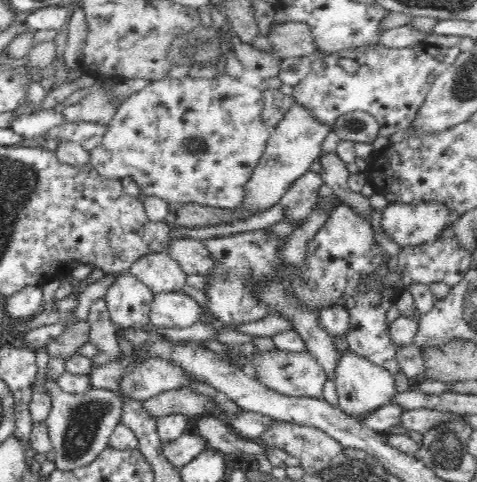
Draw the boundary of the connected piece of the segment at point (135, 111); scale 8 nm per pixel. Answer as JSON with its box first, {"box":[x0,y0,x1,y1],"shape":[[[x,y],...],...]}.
{"box":[90,74,272,209],"shape":[[[219,74],[213,78],[164,78],[151,81],[124,101],[108,125],[101,146],[90,151],[90,166],[111,180],[130,177],[141,192],[168,203],[197,203],[236,209],[244,201],[244,188],[264,156],[272,130],[264,125],[263,86],[242,83],[240,78]]]}

